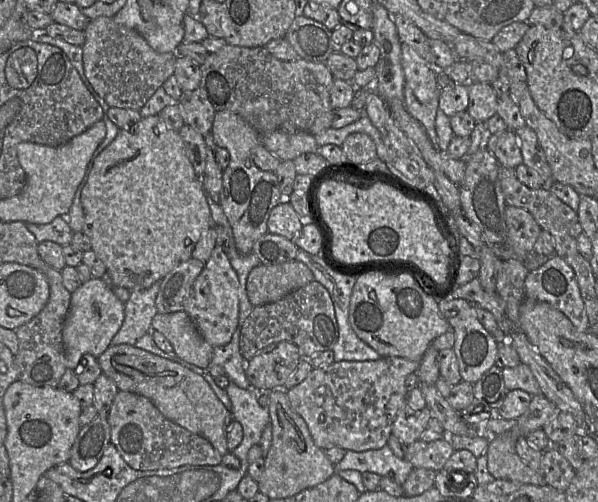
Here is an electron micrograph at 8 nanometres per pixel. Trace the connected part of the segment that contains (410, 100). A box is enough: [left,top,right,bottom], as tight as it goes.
[404,84,440,150]

